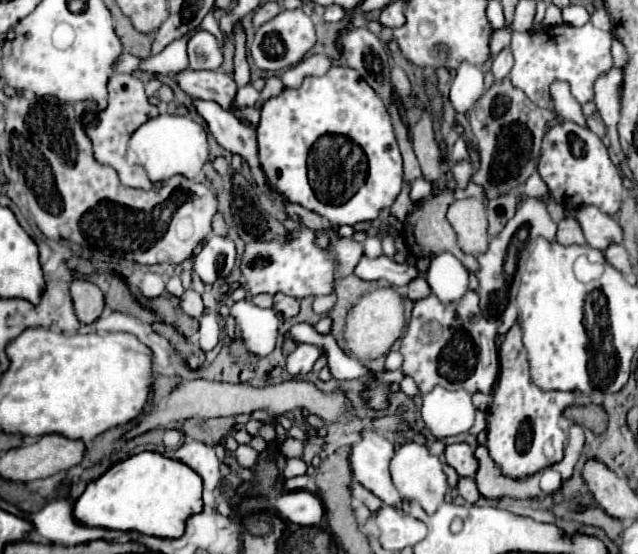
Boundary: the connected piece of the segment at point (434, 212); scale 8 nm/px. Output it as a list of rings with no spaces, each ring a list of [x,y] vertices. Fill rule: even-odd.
[[[444,190],[438,196],[430,196],[422,202],[418,202],[418,206],[414,206],[414,210],[408,214],[406,222],[404,222],[404,240],[406,240],[406,248],[414,254],[414,256],[434,256],[438,252],[454,252],[454,256],[458,256],[458,260],[462,260],[466,264],[466,268],[470,272],[478,272],[478,260],[472,254],[466,254],[460,250],[458,242],[456,242],[456,232],[454,228],[448,224],[446,220],[446,208],[454,202],[452,190]]]

